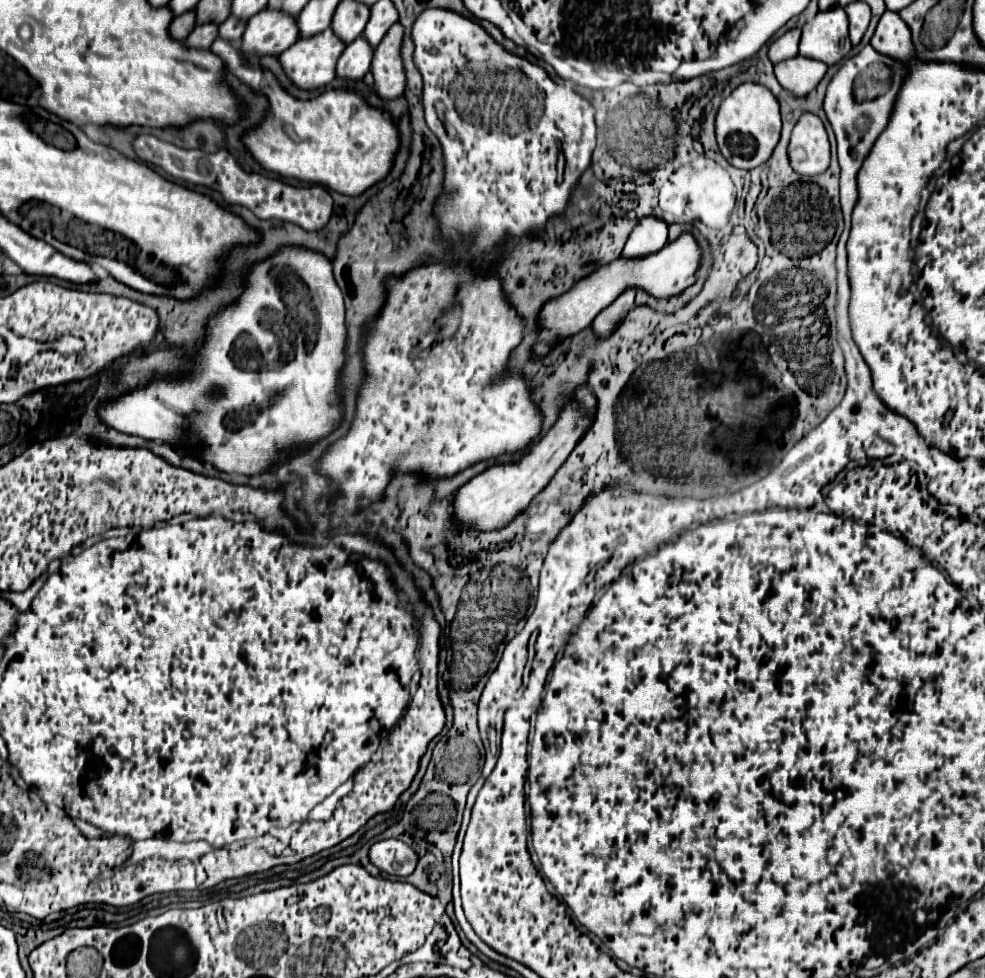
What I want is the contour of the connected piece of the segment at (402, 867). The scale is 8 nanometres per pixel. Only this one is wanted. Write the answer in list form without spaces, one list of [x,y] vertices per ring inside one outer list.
[[[382,840],[376,842],[370,850],[370,860],[382,872],[392,876],[410,876],[418,864],[416,850],[406,846],[402,840]]]

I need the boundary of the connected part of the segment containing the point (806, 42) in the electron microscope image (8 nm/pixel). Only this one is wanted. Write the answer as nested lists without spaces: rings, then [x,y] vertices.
[[[836,6],[826,12],[818,12],[802,28],[800,54],[822,60],[824,64],[836,64],[850,52],[848,40],[848,16],[844,8]]]

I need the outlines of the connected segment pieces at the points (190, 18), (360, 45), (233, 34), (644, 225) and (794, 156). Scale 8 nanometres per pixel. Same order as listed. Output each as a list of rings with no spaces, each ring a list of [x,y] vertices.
[[[194,10],[192,12],[184,12],[184,14],[180,14],[180,16],[174,18],[174,22],[170,26],[170,34],[176,40],[186,40],[194,26],[196,26],[196,14],[194,14]]]
[[[364,36],[356,38],[352,44],[346,46],[344,54],[338,60],[338,76],[352,80],[362,78],[370,70],[372,54],[374,48],[368,44],[368,40]]]
[[[230,16],[226,22],[222,22],[222,24],[220,24],[220,38],[230,40],[230,42],[236,42],[236,46],[238,46],[238,44],[240,44],[240,40],[242,40],[244,28],[246,28],[246,22],[236,20],[234,16]]]
[[[654,216],[640,218],[624,244],[622,256],[624,258],[640,258],[640,256],[658,252],[668,242],[666,234],[668,234],[668,224],[664,220],[654,218]]]
[[[806,112],[792,130],[788,146],[790,166],[804,176],[816,176],[830,164],[830,142],[818,116]]]

